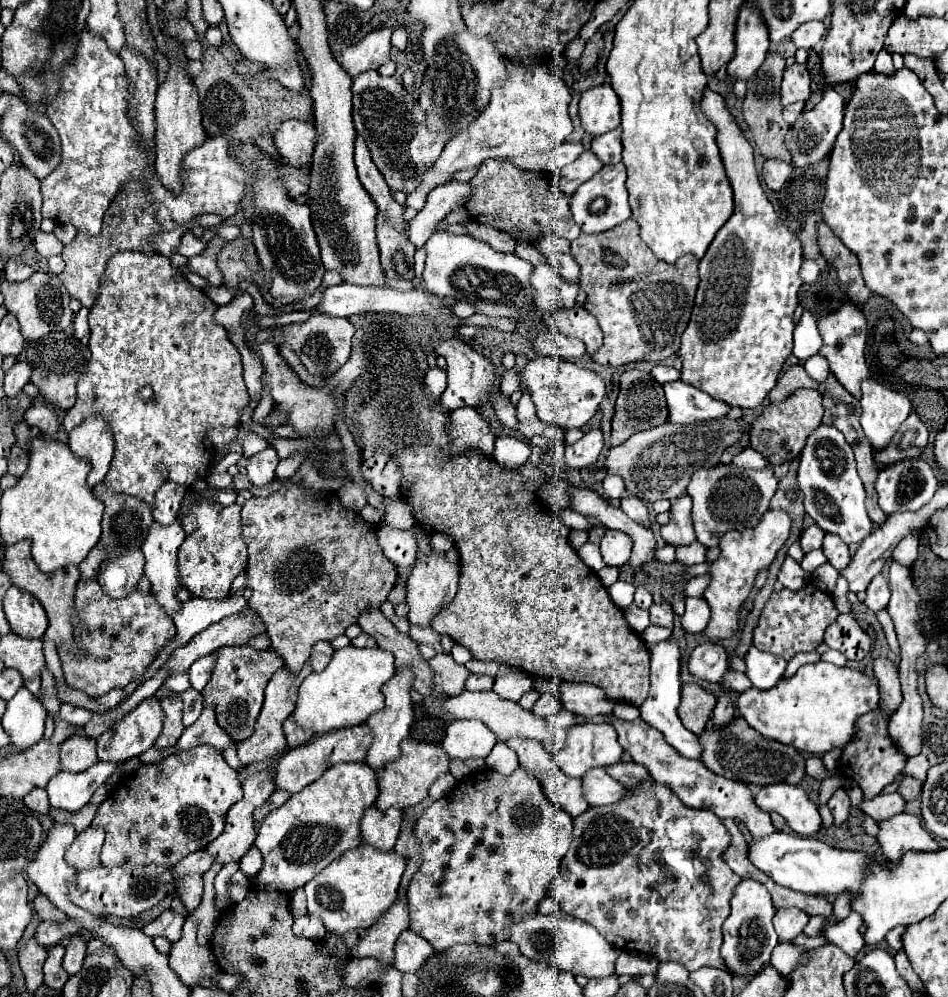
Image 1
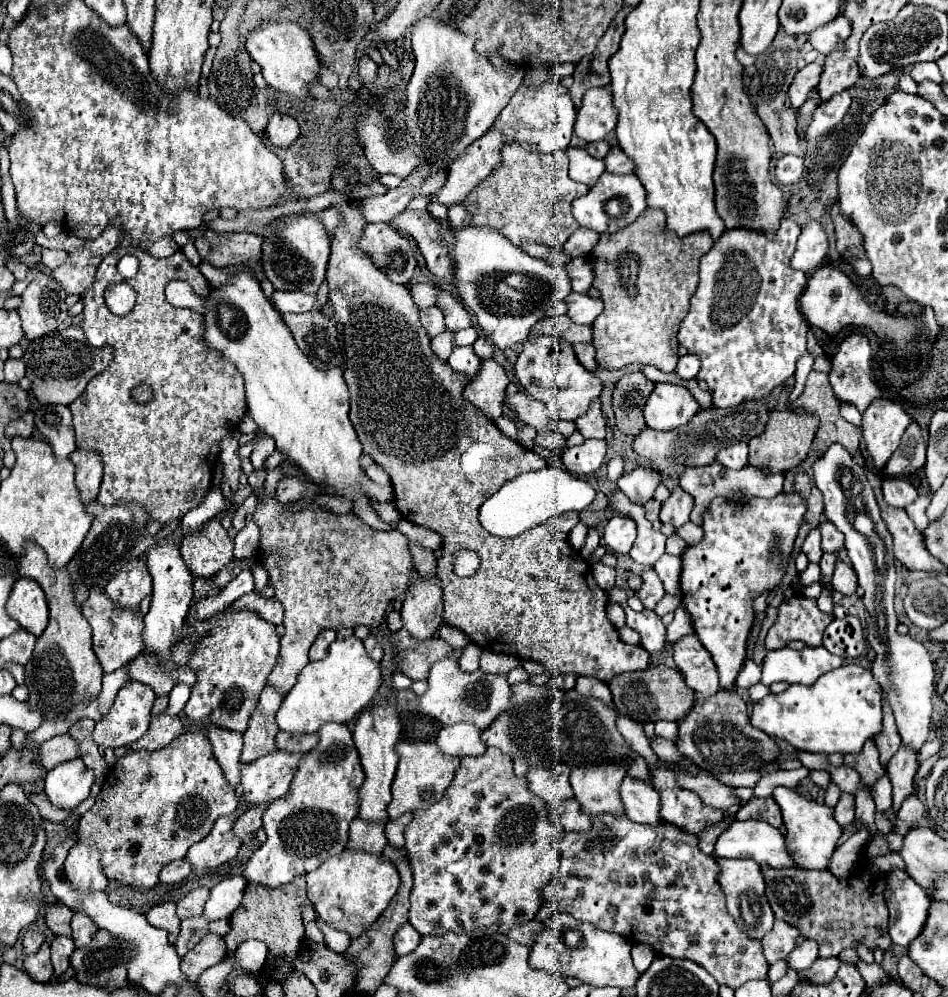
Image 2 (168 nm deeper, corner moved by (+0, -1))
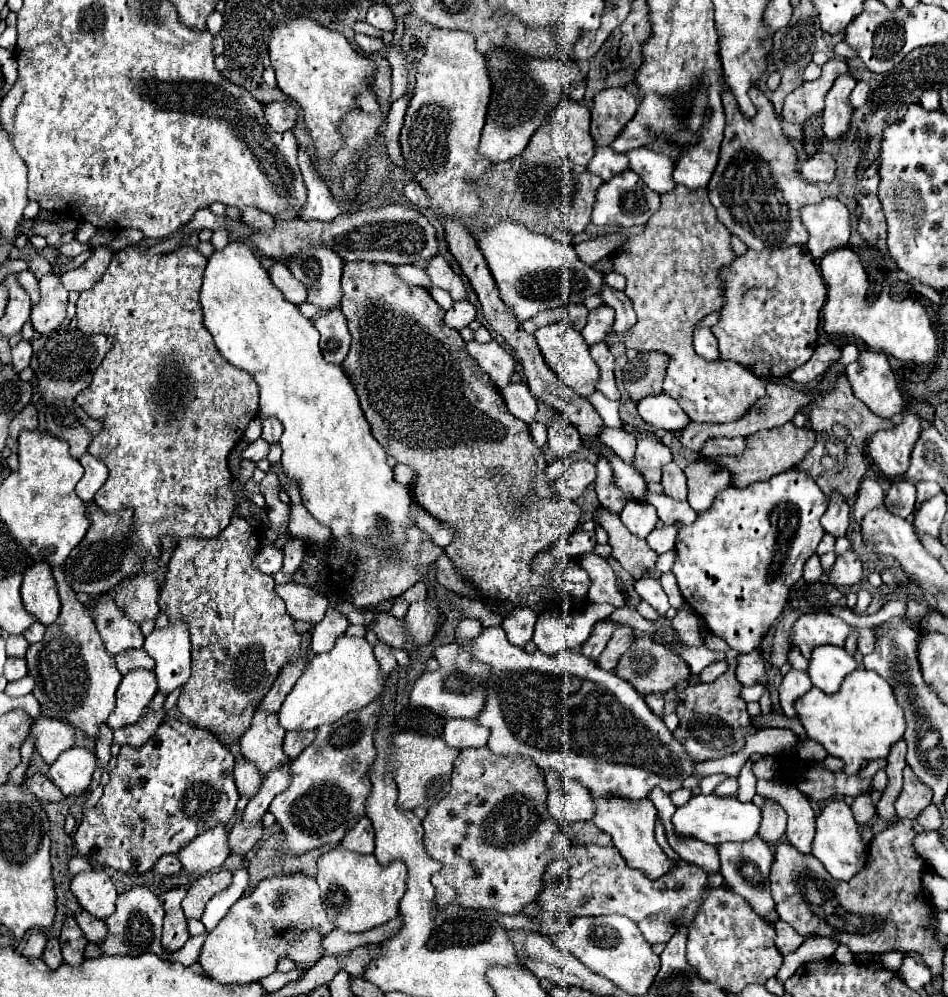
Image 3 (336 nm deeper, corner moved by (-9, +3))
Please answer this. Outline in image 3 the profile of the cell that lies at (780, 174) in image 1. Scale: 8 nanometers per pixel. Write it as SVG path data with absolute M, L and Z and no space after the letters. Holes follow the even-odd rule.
M816 152L800 162L800 176L812 184L832 182L836 176L836 164L828 154Z

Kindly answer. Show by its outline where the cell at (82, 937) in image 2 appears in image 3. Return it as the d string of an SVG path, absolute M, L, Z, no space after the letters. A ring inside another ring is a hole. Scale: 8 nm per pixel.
M92 868L88 872L80 872L72 878L70 890L80 906L94 918L106 920L106 916L114 914L114 902L118 894L112 878L104 870Z

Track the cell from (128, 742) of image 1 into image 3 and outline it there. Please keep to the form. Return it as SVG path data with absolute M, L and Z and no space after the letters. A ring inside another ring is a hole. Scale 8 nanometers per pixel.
M146 670L128 672L120 682L120 688L116 692L116 708L106 720L106 726L110 730L118 730L142 720L156 692L158 684L154 672Z

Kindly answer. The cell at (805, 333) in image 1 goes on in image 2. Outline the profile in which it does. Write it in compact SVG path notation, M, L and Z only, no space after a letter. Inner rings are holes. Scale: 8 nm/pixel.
M805 352L805 354L799 358L799 362L797 362L797 372L795 372L795 388L793 388L793 392L791 392L789 400L787 400L787 406L791 406L791 404L795 402L795 398L797 398L799 394L803 394L805 378L807 378L807 374L811 372L813 360L815 360L815 358L813 358L809 352Z

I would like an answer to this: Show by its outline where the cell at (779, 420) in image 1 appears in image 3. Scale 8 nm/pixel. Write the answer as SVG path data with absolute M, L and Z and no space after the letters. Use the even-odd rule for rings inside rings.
M786 422L784 426L778 426L774 430L762 430L754 436L746 438L746 452L742 456L732 458L710 458L710 462L716 462L720 466L726 466L734 476L734 486L750 486L754 482L766 482L772 476L778 476L778 472L786 472L790 468L796 468L804 460L804 456L810 452L810 448L816 442L816 432L812 428L798 428L794 422Z

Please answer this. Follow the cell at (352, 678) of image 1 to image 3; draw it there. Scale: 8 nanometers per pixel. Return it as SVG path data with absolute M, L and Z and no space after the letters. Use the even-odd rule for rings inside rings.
M340 636L330 652L316 654L312 662L308 662L302 678L278 712L280 726L284 730L316 730L322 724L334 724L344 714L362 710L376 700L384 690L384 682L386 676L380 672L372 644L366 638Z

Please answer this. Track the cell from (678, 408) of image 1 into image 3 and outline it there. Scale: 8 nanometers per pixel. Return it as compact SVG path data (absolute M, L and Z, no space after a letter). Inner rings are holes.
M666 392L642 400L638 404L638 414L650 426L664 428L670 432L678 432L692 422L688 418L688 414L678 406L678 402L674 398L670 398Z

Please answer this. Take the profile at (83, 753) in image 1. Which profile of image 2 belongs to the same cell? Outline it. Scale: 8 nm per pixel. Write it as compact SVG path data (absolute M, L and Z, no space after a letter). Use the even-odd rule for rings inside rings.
M69 734L53 736L53 738L39 744L37 754L39 754L39 764L45 770L53 770L57 764L73 760L79 756L77 740L73 740Z

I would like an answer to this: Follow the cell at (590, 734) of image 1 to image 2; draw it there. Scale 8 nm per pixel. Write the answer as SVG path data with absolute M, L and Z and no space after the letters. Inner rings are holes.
M613 762L581 768L575 766L571 770L571 786L583 814L587 814L589 818L595 818L599 814L625 814L625 806L621 804L619 796L621 780L627 776L625 768L627 766L623 766L623 762Z

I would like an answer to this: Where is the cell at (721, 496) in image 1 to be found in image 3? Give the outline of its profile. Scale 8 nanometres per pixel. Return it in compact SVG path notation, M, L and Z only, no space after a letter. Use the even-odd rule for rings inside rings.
M694 460L686 466L684 470L686 478L688 478L688 504L700 514L706 512L716 494L720 490L726 490L732 486L732 474L714 464L714 462L706 462L706 460Z

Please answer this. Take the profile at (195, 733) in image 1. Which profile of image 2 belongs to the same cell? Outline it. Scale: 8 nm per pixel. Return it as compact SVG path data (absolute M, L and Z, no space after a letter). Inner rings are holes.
M211 726L207 730L207 738L213 746L213 754L219 762L219 766L225 772L227 782L235 788L241 780L241 762L239 762L239 754L241 754L241 748L243 748L241 734Z

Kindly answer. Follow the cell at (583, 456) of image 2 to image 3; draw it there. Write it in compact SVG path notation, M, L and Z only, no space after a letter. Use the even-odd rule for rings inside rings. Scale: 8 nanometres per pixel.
M578 460L570 464L570 472L566 472L564 476L566 486L554 486L554 490L562 498L576 500L578 496L582 496L582 492L594 478L596 478L596 464L588 460Z

